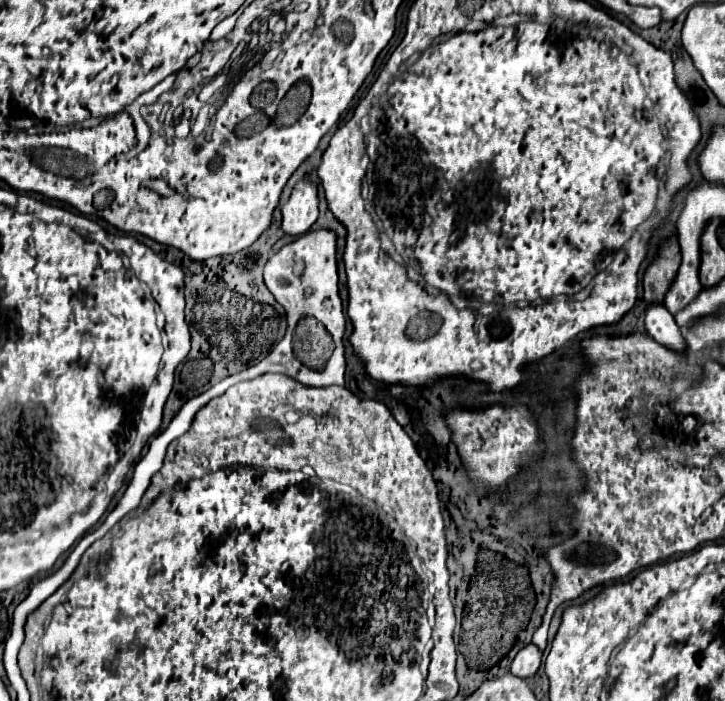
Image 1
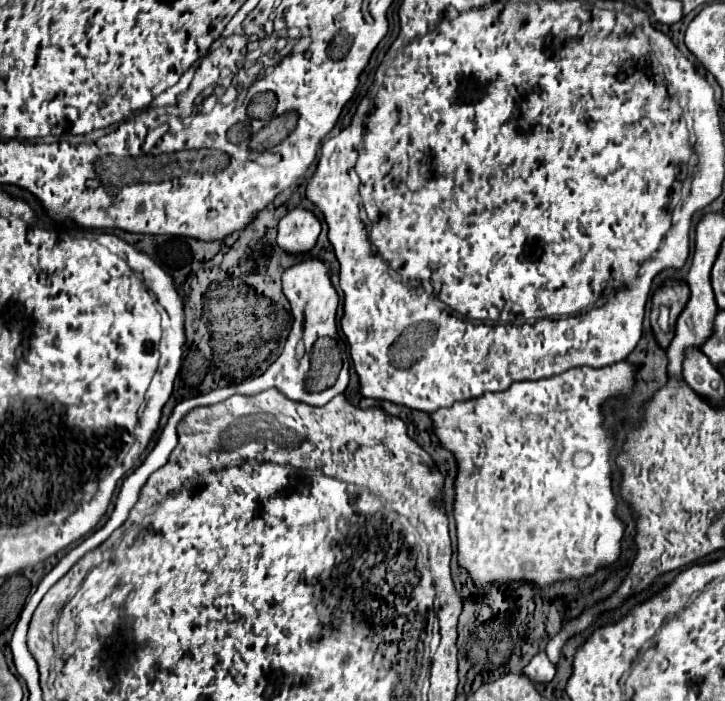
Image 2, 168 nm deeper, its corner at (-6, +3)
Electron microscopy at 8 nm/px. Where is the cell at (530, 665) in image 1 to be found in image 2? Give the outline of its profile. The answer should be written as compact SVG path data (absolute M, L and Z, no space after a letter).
M538 652L528 662L528 666L524 668L524 674L534 682L550 682L554 678L554 674L556 674L556 668L554 668L554 664L548 660L548 656L544 652Z

